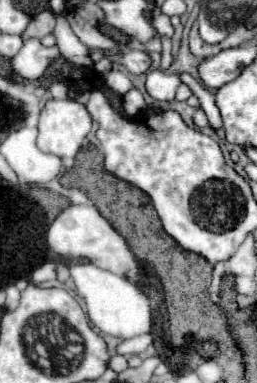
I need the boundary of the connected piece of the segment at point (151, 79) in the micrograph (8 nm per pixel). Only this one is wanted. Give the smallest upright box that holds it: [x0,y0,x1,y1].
[146,71,182,101]

